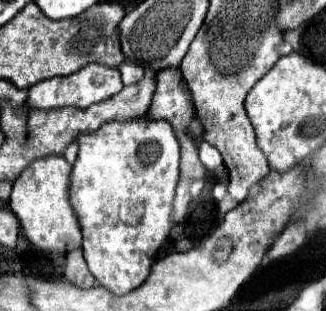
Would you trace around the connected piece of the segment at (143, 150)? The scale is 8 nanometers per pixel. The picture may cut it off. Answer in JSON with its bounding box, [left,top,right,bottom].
[69,117,179,295]

